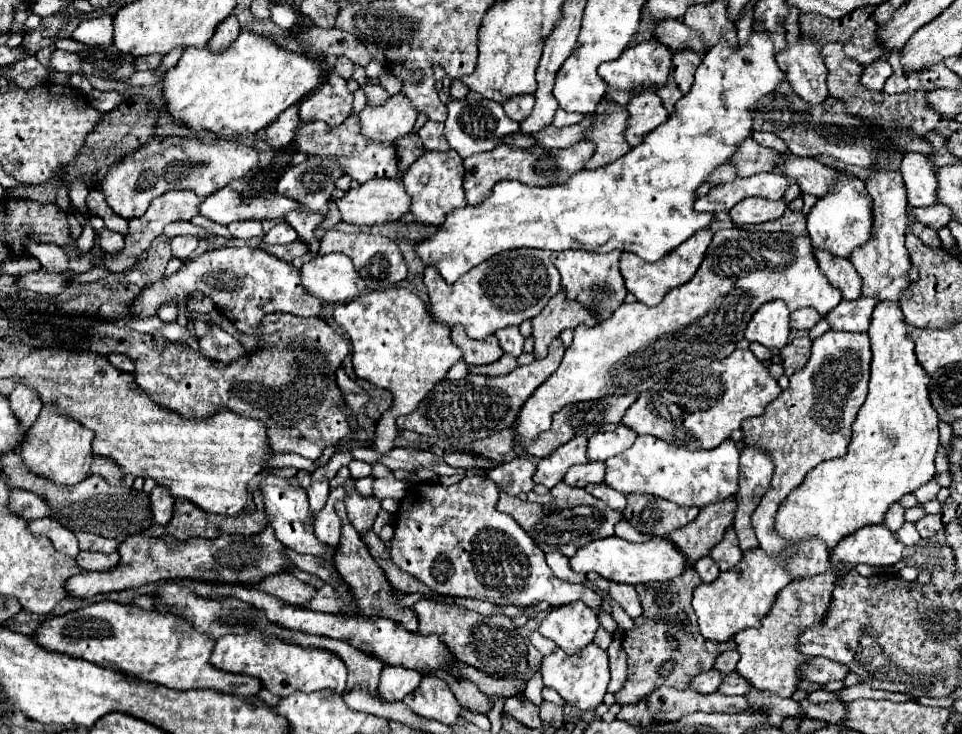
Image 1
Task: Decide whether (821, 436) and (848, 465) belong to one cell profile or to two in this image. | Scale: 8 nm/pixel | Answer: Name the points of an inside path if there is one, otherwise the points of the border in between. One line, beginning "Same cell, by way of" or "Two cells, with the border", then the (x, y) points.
Two cells, with the border (796, 489), (814, 467), (827, 460), (841, 458), (841, 456), (846, 455), (851, 443), (853, 424), (856, 422), (859, 410), (865, 403)

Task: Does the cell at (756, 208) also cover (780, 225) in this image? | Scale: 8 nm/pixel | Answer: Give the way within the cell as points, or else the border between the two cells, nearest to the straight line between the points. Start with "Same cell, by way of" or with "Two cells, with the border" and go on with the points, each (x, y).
Two cells, with the border (744, 228), (745, 226), (758, 226), (760, 223), (778, 220), (782, 218), (787, 208)

